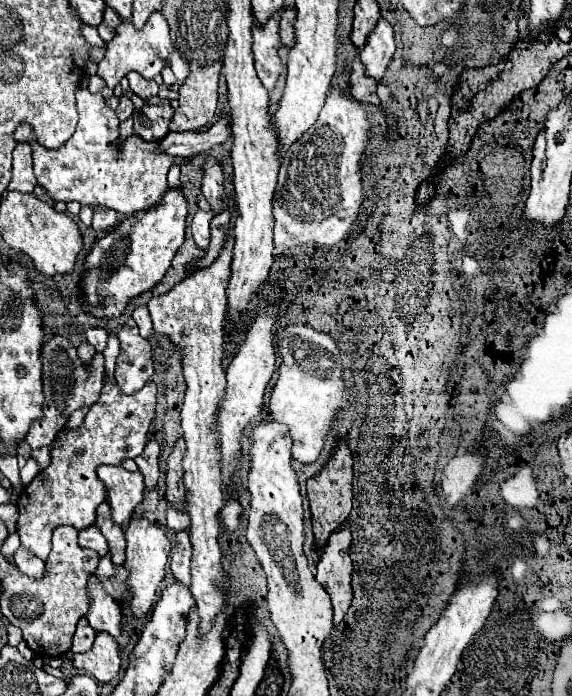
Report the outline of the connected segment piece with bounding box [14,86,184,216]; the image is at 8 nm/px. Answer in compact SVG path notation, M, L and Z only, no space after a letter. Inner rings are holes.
M86 88L76 90L76 108L78 108L78 124L76 132L66 140L58 150L46 150L36 138L34 128L28 122L20 122L14 130L16 140L26 140L32 146L34 156L34 172L38 184L44 186L50 196L58 202L76 200L82 206L106 206L120 214L134 214L138 210L148 210L154 206L168 188L166 174L168 168L184 158L172 158L168 154L156 152L156 142L144 142L132 134L122 148L122 154L116 152L118 140L118 124L114 110L104 104L100 94L90 94Z

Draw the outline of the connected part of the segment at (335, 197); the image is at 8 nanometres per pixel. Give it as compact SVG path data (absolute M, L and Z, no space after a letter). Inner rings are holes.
M334 88L320 112L318 122L292 144L288 154L280 162L278 186L274 192L274 244L280 248L294 248L304 242L318 242L320 246L334 246L344 238L344 234L354 224L360 204L362 204L362 180L360 180L360 156L368 150L370 138L370 116L364 104L356 102L348 92Z

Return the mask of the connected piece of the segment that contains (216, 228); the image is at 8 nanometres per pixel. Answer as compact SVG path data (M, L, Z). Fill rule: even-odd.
M224 208L218 216L214 216L214 220L212 220L212 242L210 242L210 246L206 250L206 256L202 260L198 260L198 262L192 262L188 266L188 270L192 270L192 268L206 268L218 258L220 250L224 248L224 244L228 240L230 222L232 222L232 214L230 214L228 208Z

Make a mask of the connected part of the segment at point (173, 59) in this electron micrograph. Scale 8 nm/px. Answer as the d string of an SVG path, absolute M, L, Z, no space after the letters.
M154 12L142 30L134 30L130 22L120 24L118 34L106 44L104 58L98 62L98 76L106 82L108 88L114 88L120 82L120 78L124 78L130 70L140 70L138 66L142 66L142 74L148 80L154 80L154 76L158 76L166 64L170 64L178 82L182 82L188 76L188 62L172 48L164 16L160 12Z

